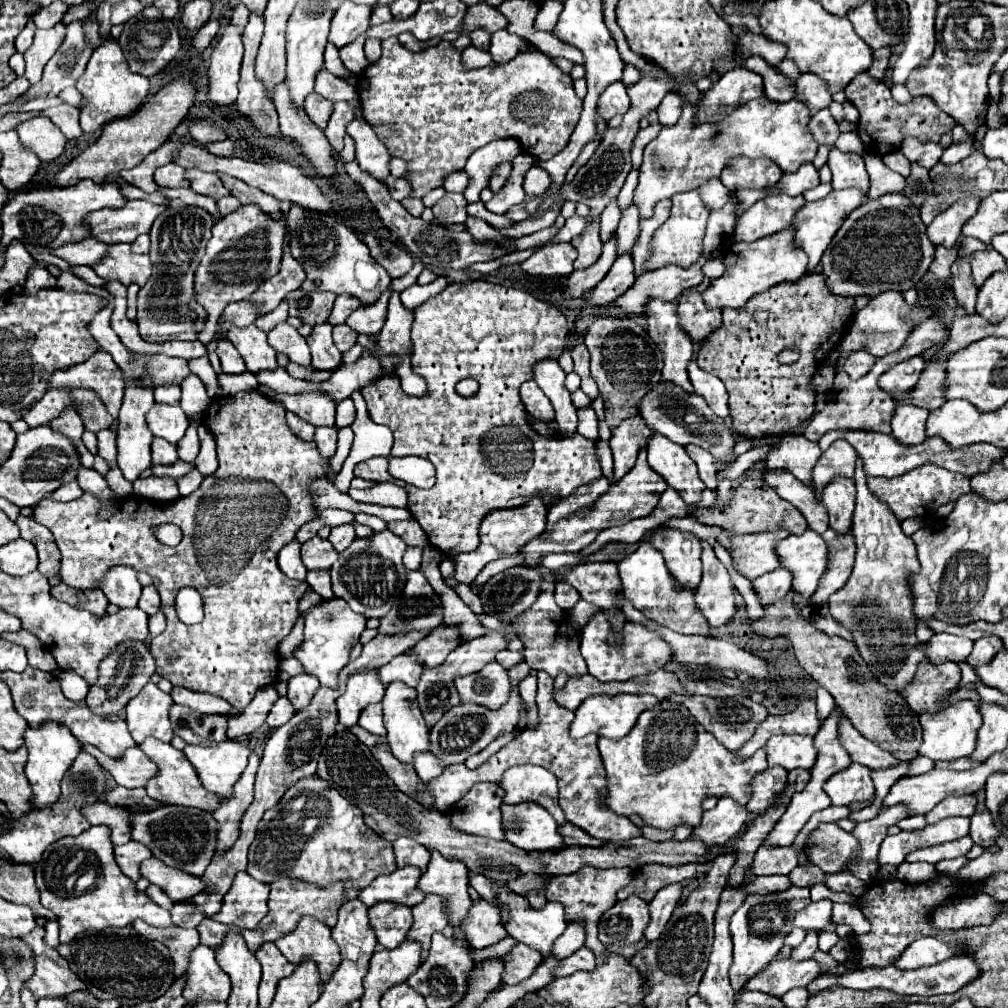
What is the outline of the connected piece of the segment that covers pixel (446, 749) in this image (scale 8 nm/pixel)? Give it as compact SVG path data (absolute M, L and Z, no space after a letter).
M514 686L510 692L508 702L500 710L488 710L482 704L474 702L460 702L458 706L450 708L430 730L430 744L432 744L432 754L436 754L446 766L448 764L458 764L464 762L470 754L480 752L486 748L492 740L496 740L502 734L514 732L518 722L520 722L520 706L522 698L518 694L518 688Z

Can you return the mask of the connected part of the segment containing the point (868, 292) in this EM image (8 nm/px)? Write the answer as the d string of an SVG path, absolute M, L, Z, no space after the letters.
M900 192L868 200L856 208L832 238L820 264L832 294L874 298L886 290L906 292L914 288L926 274L932 258L934 244L928 240L920 212Z

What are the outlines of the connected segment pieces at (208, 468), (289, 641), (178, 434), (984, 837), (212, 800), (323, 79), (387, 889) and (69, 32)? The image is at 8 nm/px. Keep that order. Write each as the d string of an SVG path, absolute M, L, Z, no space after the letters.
M206 426L198 428L198 436L200 436L200 454L196 458L196 468L200 474L210 476L218 470L218 460L216 460L216 446L214 446L214 438L210 434L210 430Z
M300 616L300 618L296 620L296 624L294 624L294 630L292 630L292 632L280 642L280 646L278 646L278 654L280 654L282 658L292 656L292 650L300 644L300 638L304 638L302 632L304 632L304 618Z
M154 404L152 412L148 412L148 426L152 434L172 444L178 444L184 438L188 424L190 422L180 406Z
M978 802L974 816L970 818L970 838L974 840L974 844L980 846L994 846L994 838L1000 836L1000 832L996 830L990 812Z
M146 738L142 744L138 744L140 750L158 766L156 776L152 776L146 782L146 792L154 800L162 800L164 804L178 804L178 806L192 806L192 808L202 808L202 810L216 810L218 806L218 796L208 792L200 780L198 774L192 770L192 764L186 762L184 754L176 748L172 748L166 742L160 742L156 738Z
M320 70L316 74L316 86L314 86L314 90L320 92L322 97L330 100L330 102L338 102L338 100L354 102L354 94L356 94L350 84L346 84L340 78L336 78L328 70Z
M404 866L394 870L388 876L376 878L370 886L366 886L360 892L360 900L366 902L366 906L372 906L376 902L396 902L396 904L418 904L426 894L418 888L418 880L424 874L418 866Z
M76 20L66 26L66 36L54 58L46 64L44 76L38 84L30 86L30 90L20 100L32 100L38 96L56 96L64 88L74 86L76 80L84 74L88 58L94 48L88 48L84 36L84 22Z

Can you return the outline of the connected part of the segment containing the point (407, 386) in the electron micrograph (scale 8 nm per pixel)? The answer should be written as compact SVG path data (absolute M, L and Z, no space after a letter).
M402 358L402 360L398 362L398 366L396 366L396 374L400 376L400 380L402 380L402 388L404 388L406 394L416 396L416 398L422 398L422 396L428 392L428 388L426 388L426 380L420 378L418 374L414 374L414 370L412 370L412 366L410 366L410 358Z

